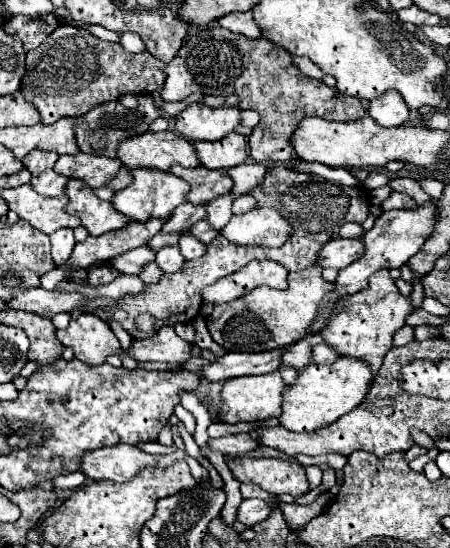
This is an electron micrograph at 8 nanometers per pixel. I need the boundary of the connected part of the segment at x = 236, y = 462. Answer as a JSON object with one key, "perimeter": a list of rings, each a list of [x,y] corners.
{"perimeter":[[[235,456],[227,458],[227,466],[235,480],[251,482],[267,490],[269,494],[307,494],[305,470],[299,462],[287,458],[253,458],[253,456]]]}

